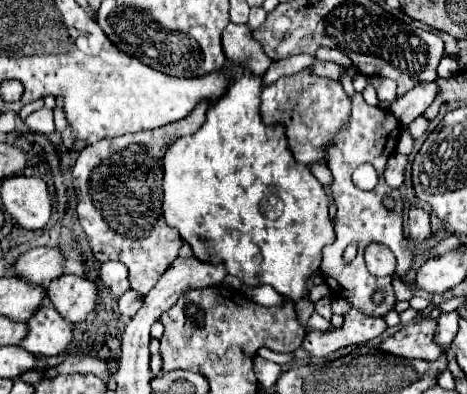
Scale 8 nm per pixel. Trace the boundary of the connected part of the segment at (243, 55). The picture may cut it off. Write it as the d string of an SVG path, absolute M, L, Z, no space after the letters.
M230 22L228 28L222 32L222 48L232 62L244 68L252 68L252 72L264 74L272 64L272 60L266 58L262 48L258 48L258 42L252 38L246 24Z

